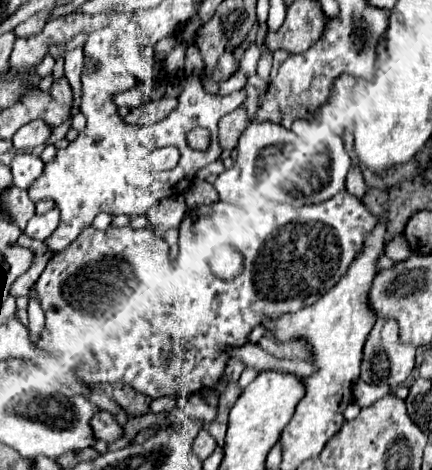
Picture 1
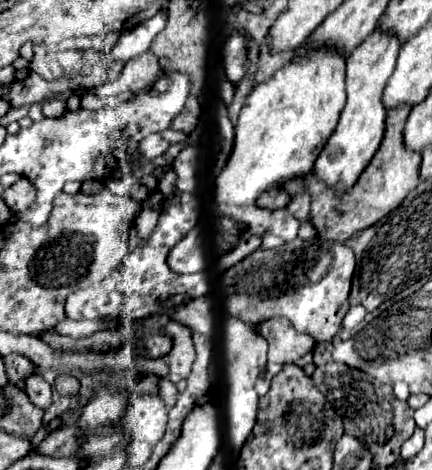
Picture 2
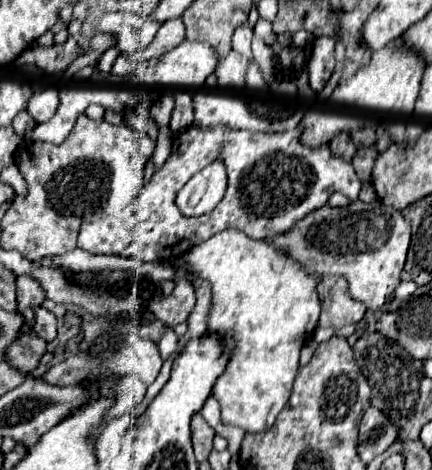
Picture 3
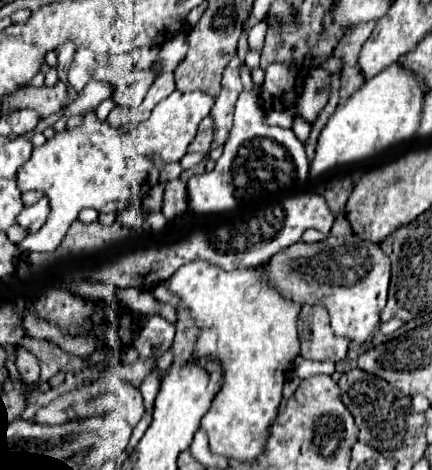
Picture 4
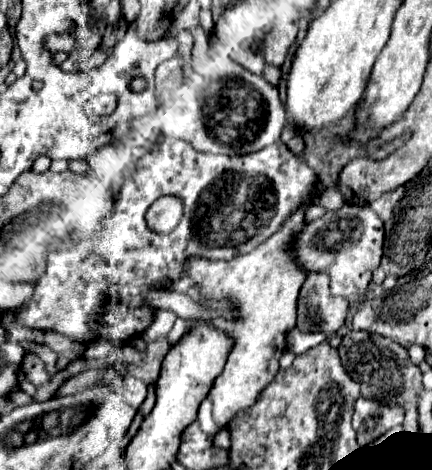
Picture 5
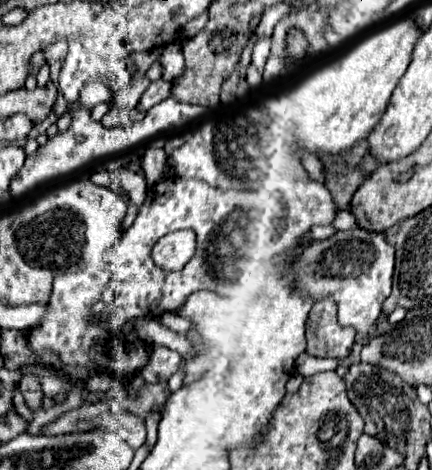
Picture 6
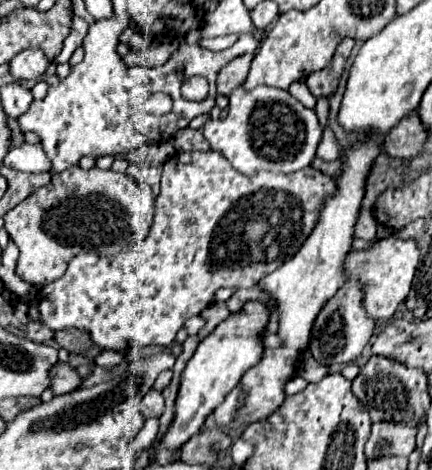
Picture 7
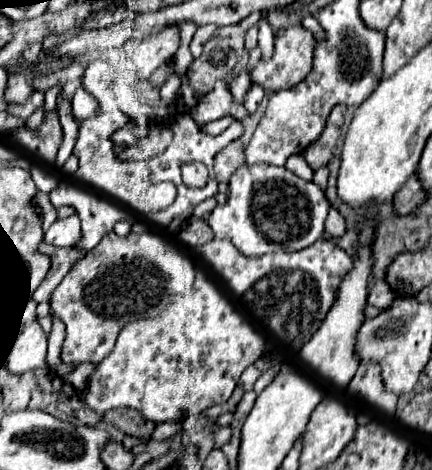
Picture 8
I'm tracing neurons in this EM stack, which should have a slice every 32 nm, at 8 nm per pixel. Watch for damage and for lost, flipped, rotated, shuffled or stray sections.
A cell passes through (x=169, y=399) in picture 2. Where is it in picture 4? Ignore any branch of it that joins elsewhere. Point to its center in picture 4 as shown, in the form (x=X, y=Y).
(x=151, y=388)

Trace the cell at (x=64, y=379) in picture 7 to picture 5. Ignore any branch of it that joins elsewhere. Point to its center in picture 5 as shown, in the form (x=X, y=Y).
(x=34, y=367)

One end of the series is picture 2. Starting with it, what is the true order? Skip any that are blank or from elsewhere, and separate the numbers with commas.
2, 3, 4, 6, 5, 1, 8, 7

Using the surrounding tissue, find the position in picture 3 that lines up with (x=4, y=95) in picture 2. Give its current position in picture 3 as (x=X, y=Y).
(x=41, y=61)

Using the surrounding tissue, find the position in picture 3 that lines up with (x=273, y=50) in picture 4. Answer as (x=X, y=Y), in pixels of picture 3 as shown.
(x=285, y=16)

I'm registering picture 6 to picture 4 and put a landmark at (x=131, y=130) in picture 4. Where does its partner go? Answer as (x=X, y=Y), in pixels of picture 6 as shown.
(x=123, y=132)

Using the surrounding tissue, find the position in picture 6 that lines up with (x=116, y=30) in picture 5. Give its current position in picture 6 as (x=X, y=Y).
(x=159, y=89)

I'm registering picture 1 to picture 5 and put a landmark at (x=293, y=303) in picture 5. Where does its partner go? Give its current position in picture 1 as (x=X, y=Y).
(x=360, y=353)

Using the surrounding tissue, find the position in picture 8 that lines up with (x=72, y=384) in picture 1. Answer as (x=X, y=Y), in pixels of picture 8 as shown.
(x=78, y=413)

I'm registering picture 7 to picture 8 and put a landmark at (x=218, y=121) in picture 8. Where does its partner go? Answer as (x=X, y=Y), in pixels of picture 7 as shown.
(x=226, y=33)

